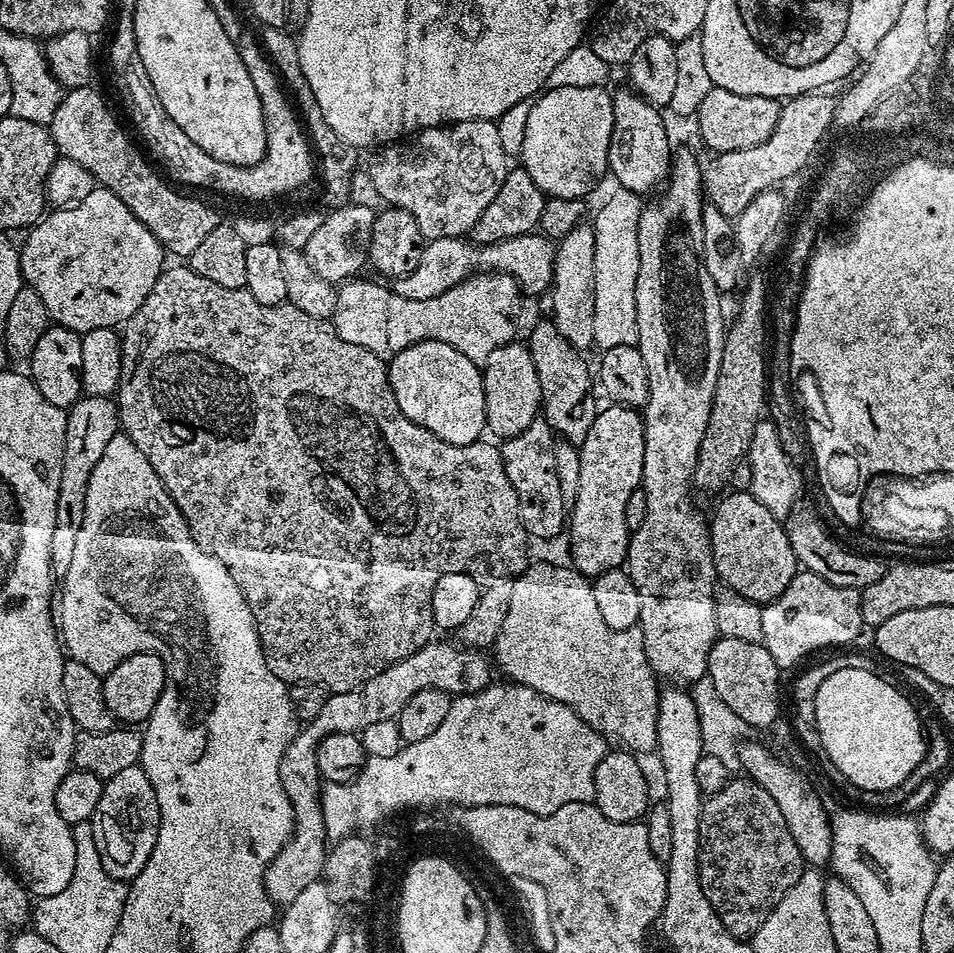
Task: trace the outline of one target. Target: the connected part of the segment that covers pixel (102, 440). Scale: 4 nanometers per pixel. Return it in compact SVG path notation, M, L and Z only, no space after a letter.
M85 395L67 409L67 413L62 478L58 486L58 510L52 543L52 574L56 578L64 577L70 570L70 562L74 558L74 546L78 546L78 530L84 527L90 474L94 474L94 466L102 462L102 454L106 454L110 438L114 438L121 431L120 413L109 397Z

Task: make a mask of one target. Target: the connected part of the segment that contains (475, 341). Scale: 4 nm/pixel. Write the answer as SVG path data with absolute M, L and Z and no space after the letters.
M480 270L462 281L458 286L446 290L446 294L438 294L438 298L425 300L411 300L402 298L393 292L391 287L375 284L372 280L353 278L339 285L336 294L336 305L331 322L336 333L346 342L354 342L354 346L362 346L374 354L391 358L397 356L406 346L417 344L422 340L437 340L454 346L466 358L470 358L476 365L483 365L486 358L498 346L513 343L516 336L516 307L519 306L522 293L519 284L513 276L503 270Z

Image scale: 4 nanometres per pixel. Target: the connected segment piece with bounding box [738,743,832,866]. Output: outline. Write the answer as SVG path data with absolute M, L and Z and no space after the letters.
M744 744L738 748L738 764L744 767L746 776L768 790L789 826L794 842L804 856L808 866L827 865L832 859L832 821L830 812L824 809L820 796L814 789L808 788L804 776L796 768L791 768L784 760L779 760L764 744Z

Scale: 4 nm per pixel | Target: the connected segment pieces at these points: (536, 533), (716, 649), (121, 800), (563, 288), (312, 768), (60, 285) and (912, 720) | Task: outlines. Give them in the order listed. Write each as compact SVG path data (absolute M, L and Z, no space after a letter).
M537 418L522 430L499 445L502 466L506 466L506 478L518 494L518 514L529 537L536 540L552 540L566 528L566 505L562 498L562 486L558 482L558 469L554 467L554 445L558 443L552 427Z
M720 636L714 642L714 646L708 655L708 670L706 678L714 682L714 690L718 690L718 698L734 710L734 714L740 719L741 725L752 728L768 728L780 716L780 676L782 669L770 658L770 650L764 648L763 643L742 642L742 638L726 638Z
M137 766L122 770L104 781L102 798L98 798L98 810L94 810L91 822L94 842L101 857L108 863L108 873L111 876L120 876L122 870L116 865L120 860L120 840L132 840L136 832L151 833L154 826L160 823L156 785L150 782L147 771Z
M581 222L576 228L560 238L555 245L556 261L552 275L552 313L556 329L566 342L581 350L591 349L594 338L594 234L587 223Z
M429 642L414 654L402 658L394 666L382 670L382 674L374 674L370 682L358 686L354 690L333 692L329 695L326 706L318 713L318 718L307 721L297 731L296 737L286 746L286 754L282 754L280 777L284 792L292 803L292 834L278 850L276 857L268 863L264 875L264 889L273 905L286 906L306 890L315 880L321 879L324 871L324 859L330 849L328 831L324 825L324 806L322 803L322 777L316 761L316 747L330 734L366 730L373 722L395 720L400 715L402 706L418 694L418 690L437 688L453 697L463 696L469 692L480 692L488 687L493 679L493 665L483 651L465 648L459 643L436 644Z
M96 186L81 201L73 203L71 206L57 207L55 210L49 211L47 215L37 220L31 228L27 229L25 236L28 237L25 238L24 245L21 243L18 248L20 254L20 275L23 283L27 287L33 288L38 294L38 298L42 298L42 302L46 302L46 310L49 317L59 327L69 328L81 334L90 330L98 330L99 328L116 328L123 325L140 309L142 302L146 302L154 282L160 276L166 264L166 261L164 261L166 252L165 249L161 248L158 238L154 238L154 234L150 234L150 230L146 230L146 226L142 226L142 222L138 222L138 218L134 218L134 214L128 209L126 202L122 202L122 198L118 198L110 189L99 186Z
M863 666L838 670L818 686L816 729L832 765L848 783L858 786L864 794L894 790L904 784L906 778L910 778L910 770L914 770L924 757L926 728L922 720L920 724L915 706L890 681Z

